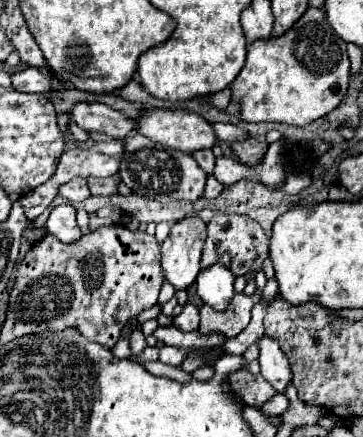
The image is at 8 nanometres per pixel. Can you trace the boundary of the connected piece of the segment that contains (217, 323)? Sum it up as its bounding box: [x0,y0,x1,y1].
[199,288,263,338]

